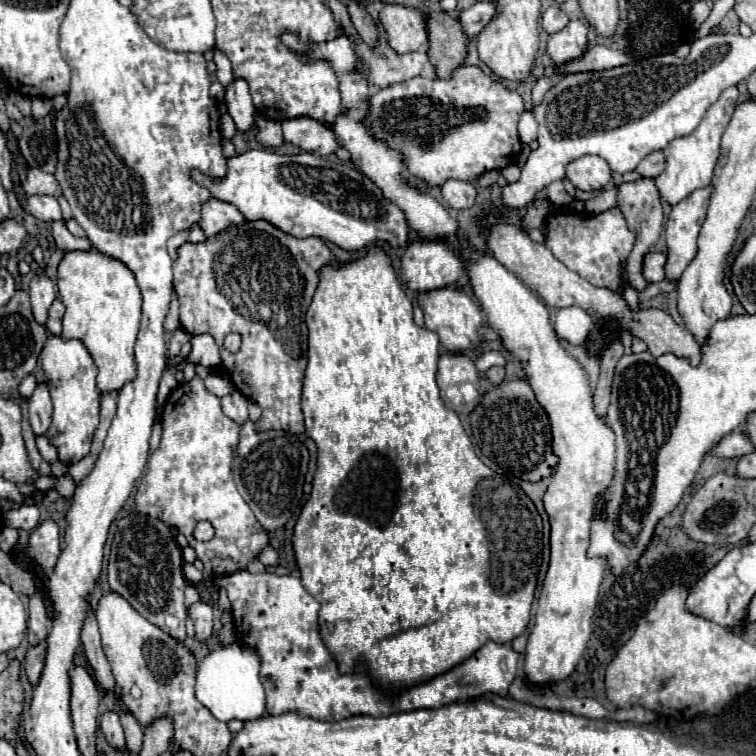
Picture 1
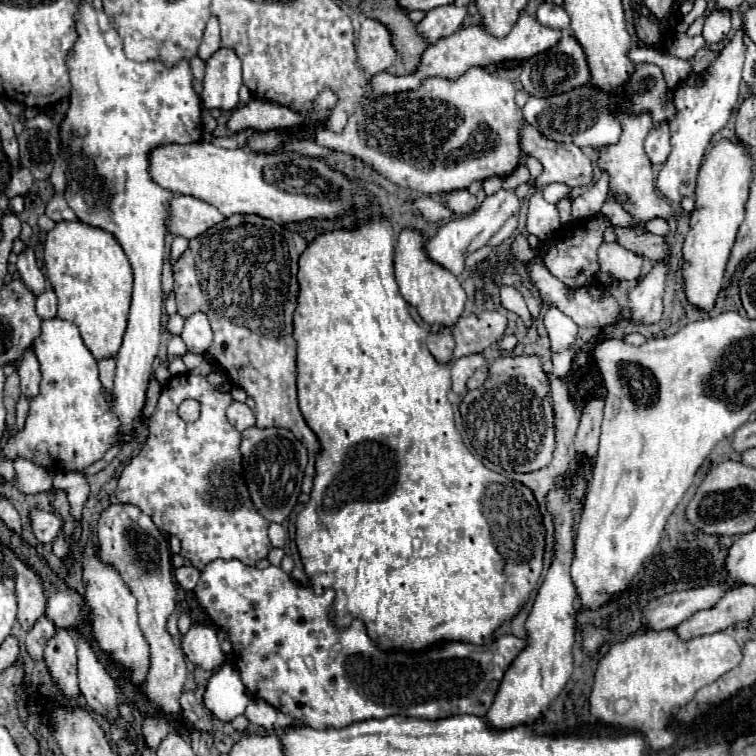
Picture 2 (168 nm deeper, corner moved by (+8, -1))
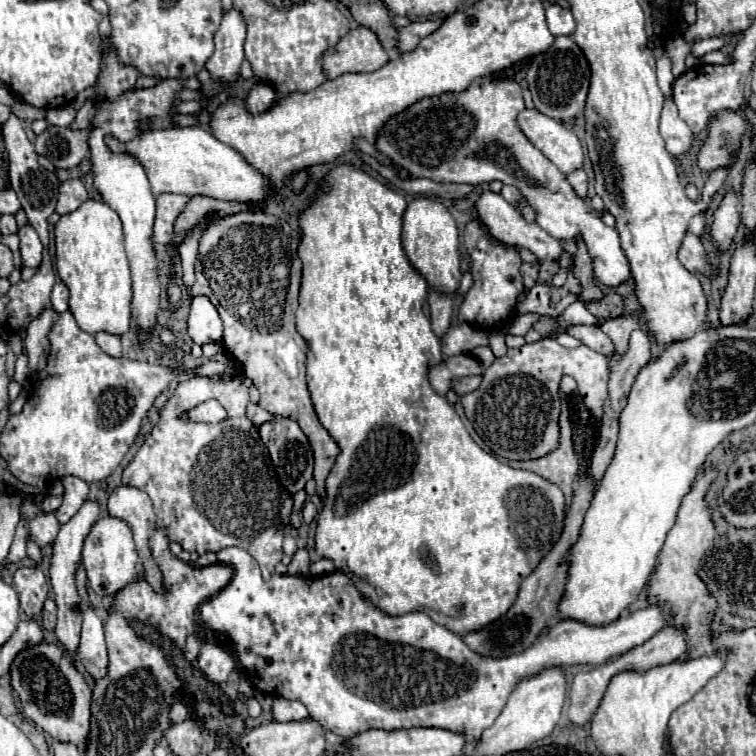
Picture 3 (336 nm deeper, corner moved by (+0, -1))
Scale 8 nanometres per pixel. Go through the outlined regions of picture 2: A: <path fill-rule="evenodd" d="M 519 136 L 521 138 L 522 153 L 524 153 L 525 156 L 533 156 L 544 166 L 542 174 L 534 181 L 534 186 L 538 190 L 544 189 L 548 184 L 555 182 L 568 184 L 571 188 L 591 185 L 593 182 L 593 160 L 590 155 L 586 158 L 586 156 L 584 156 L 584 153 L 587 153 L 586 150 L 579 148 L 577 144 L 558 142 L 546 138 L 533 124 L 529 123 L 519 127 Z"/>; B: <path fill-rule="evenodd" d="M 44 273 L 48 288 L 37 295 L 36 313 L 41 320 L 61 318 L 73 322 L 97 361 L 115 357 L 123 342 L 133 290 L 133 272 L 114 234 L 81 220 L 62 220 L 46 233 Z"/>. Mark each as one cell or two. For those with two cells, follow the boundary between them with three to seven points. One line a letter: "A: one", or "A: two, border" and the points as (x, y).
A: one
B: two, border (48, 286), (56, 296), (57, 316)

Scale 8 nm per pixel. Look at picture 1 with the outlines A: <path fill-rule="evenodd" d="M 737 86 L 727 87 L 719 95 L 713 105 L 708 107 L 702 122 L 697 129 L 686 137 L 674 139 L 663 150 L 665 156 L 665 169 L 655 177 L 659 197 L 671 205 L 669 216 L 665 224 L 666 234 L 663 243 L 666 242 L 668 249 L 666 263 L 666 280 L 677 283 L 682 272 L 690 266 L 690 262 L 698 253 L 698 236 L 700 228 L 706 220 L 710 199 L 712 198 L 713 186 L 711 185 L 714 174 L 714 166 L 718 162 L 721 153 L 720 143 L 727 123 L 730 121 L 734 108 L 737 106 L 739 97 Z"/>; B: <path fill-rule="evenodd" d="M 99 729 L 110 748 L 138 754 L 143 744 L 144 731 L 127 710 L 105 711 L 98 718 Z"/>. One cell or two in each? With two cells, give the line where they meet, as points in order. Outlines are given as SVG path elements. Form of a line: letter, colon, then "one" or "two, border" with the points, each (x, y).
A: two, border (710, 184), (694, 190), (673, 208)
B: two, border (117, 709), (116, 712), (127, 749)

